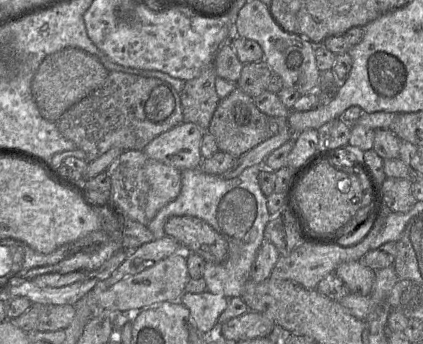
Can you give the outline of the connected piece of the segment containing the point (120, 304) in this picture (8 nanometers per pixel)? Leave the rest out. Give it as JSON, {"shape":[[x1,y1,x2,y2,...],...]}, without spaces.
{"shape":[[176,253,160,260,142,272,128,276,99,295,98,306,104,310,128,311,143,309,162,302,177,302,185,293,189,280,185,253]]}

